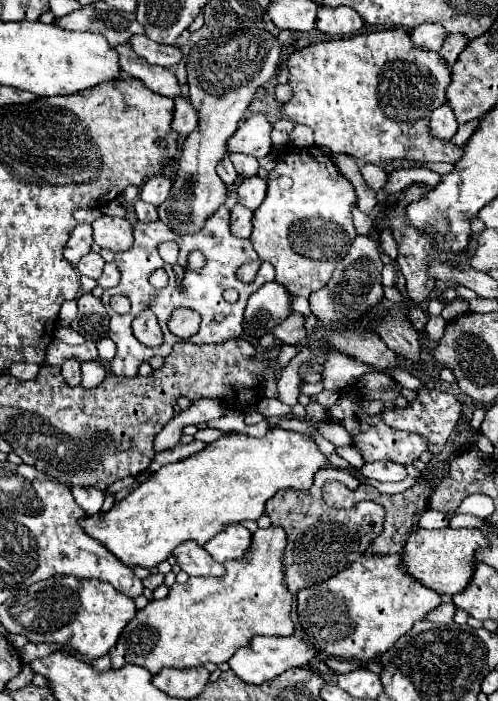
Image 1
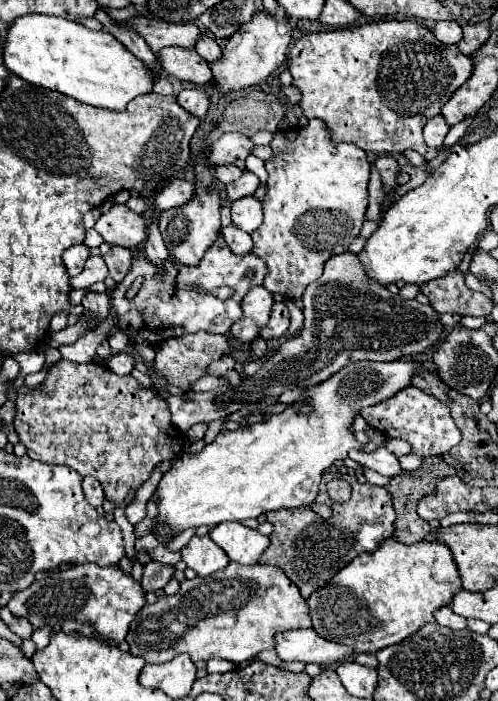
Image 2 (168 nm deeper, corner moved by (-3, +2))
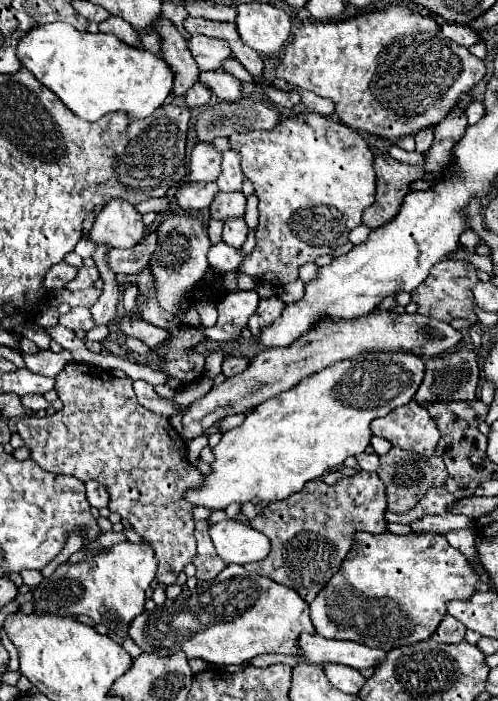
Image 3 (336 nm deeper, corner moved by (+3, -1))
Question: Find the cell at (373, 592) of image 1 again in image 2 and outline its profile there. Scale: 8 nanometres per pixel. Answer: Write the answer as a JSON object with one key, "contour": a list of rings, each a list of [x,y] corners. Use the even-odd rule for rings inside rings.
{"contour":[[[386,538],[376,552],[356,556],[344,570],[340,570],[324,588],[308,598],[312,628],[326,640],[352,646],[356,652],[376,654],[378,650],[398,644],[424,624],[436,622],[434,612],[448,606],[456,592],[462,590],[462,580],[452,552],[438,540],[420,540],[416,544],[402,544],[396,538]]]}

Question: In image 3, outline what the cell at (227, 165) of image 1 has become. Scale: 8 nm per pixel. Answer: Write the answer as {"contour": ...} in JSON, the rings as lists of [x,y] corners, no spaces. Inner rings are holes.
{"contour":[[[234,149],[224,151],[222,173],[216,179],[220,191],[240,191],[242,189],[244,175],[242,175],[242,169],[240,169],[240,161],[242,161],[242,157],[238,155],[238,151],[234,151]]]}

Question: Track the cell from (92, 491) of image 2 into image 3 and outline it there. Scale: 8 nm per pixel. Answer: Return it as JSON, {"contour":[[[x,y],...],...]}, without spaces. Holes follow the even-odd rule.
{"contour":[[[88,481],[86,483],[86,497],[88,497],[88,503],[92,507],[96,507],[96,509],[102,509],[102,507],[108,505],[106,489],[100,483],[96,483],[96,481]]]}

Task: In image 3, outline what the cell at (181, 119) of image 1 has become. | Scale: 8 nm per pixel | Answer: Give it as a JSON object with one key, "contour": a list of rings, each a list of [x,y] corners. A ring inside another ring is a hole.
{"contour":[[[196,83],[192,89],[186,91],[186,107],[190,107],[190,109],[204,107],[204,105],[210,101],[210,95],[212,95],[212,93],[206,89],[206,85]]]}

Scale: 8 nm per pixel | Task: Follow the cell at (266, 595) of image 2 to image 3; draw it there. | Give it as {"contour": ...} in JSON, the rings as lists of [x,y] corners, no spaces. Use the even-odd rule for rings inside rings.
{"contour":[[[236,563],[226,565],[226,569],[214,579],[200,581],[196,589],[186,589],[176,599],[166,599],[166,603],[154,611],[144,611],[142,615],[134,617],[128,627],[128,637],[144,653],[168,657],[182,651],[188,659],[202,659],[216,665],[244,665],[260,653],[292,653],[298,657],[296,639],[300,633],[314,633],[308,603],[294,589],[250,573]]]}

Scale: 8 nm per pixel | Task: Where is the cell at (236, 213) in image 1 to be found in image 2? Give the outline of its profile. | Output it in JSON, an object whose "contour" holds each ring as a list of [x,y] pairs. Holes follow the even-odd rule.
{"contour":[[[234,224],[222,228],[222,238],[224,238],[226,246],[234,254],[248,254],[248,252],[252,252],[252,238],[250,238],[250,234],[240,232],[240,228],[236,228]]]}

